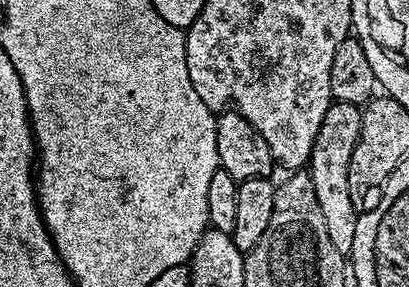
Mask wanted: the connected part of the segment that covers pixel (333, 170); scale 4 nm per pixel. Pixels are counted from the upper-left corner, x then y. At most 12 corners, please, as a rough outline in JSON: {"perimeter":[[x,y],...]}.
{"perimeter":[[330,102],[307,163],[337,251],[353,252],[362,107]]}

